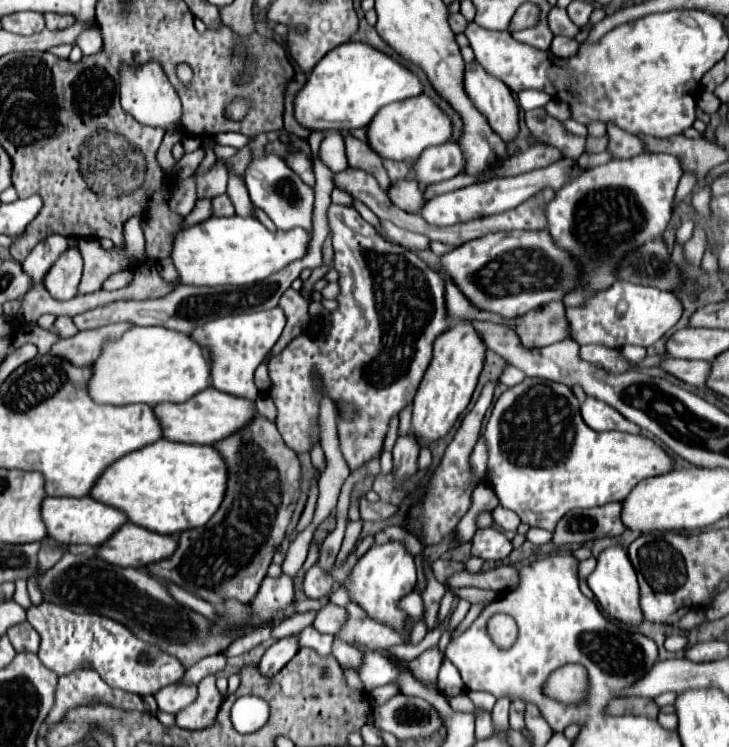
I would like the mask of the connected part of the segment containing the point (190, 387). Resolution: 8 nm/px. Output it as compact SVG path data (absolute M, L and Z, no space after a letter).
M137 326L125 332L119 340L107 342L101 356L93 364L89 394L99 404L149 404L187 402L197 392L211 386L211 366L203 356L201 346L191 336L173 332L161 326Z

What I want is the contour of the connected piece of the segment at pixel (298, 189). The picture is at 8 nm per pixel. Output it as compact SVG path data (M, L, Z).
M277 154L255 156L243 176L245 176L245 184L247 184L253 206L265 210L265 214L273 220L277 228L291 230L295 226L301 226L311 230L313 190Z

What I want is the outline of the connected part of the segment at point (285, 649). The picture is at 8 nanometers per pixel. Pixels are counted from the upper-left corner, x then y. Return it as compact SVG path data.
M297 634L293 636L287 636L283 640L277 640L271 648L267 648L267 652L263 654L261 662L259 662L259 668L261 672L265 672L265 676L273 676L277 674L299 650L299 644L297 644Z

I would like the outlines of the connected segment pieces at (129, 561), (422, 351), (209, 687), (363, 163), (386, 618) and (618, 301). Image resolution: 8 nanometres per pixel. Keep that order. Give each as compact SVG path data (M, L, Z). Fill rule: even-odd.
M129 522L125 528L117 530L107 544L97 548L97 556L117 566L143 568L157 560L165 560L165 556L171 556L175 550L177 536L163 536Z
M331 204L327 210L327 222L335 248L335 270L339 272L339 306L329 314L327 322L317 326L315 334L297 336L281 354L273 356L269 364L269 396L277 406L275 426L285 444L297 454L309 454L311 448L321 442L319 404L323 396L333 400L339 410L353 406L355 410L351 418L337 418L337 436L343 458L347 460L349 470L355 472L381 454L391 418L411 404L419 382L431 364L433 342L449 330L445 278L417 254L383 240L351 206ZM315 378L319 378L321 384L317 384Z
M205 676L199 684L199 698L197 702L193 702L191 706L187 706L185 710L181 710L175 716L175 724L181 728L189 728L189 730L199 730L199 728L207 728L213 724L215 714L219 712L221 706L221 694L215 686L215 676Z
M341 130L339 134L343 134L343 140L345 140L345 152L347 152L349 166L353 166L353 168L359 166L359 168L369 170L377 178L381 188L389 190L391 188L391 180L389 180L387 172L381 166L381 158L365 142L353 138L349 130Z
M387 542L383 546L373 544L371 550L357 560L353 570L349 572L345 580L345 590L349 592L351 602L359 604L371 620L377 620L379 624L385 624L405 636L405 642L411 644L411 624L409 614L399 608L399 602L413 590L417 582L415 574L415 562L413 556L403 548L399 542Z
M619 280L609 290L593 296L585 306L567 310L569 322L567 338L575 340L577 344L595 342L605 344L609 348L623 348L625 344L649 348L679 322L681 312L683 312L681 302L673 292Z

